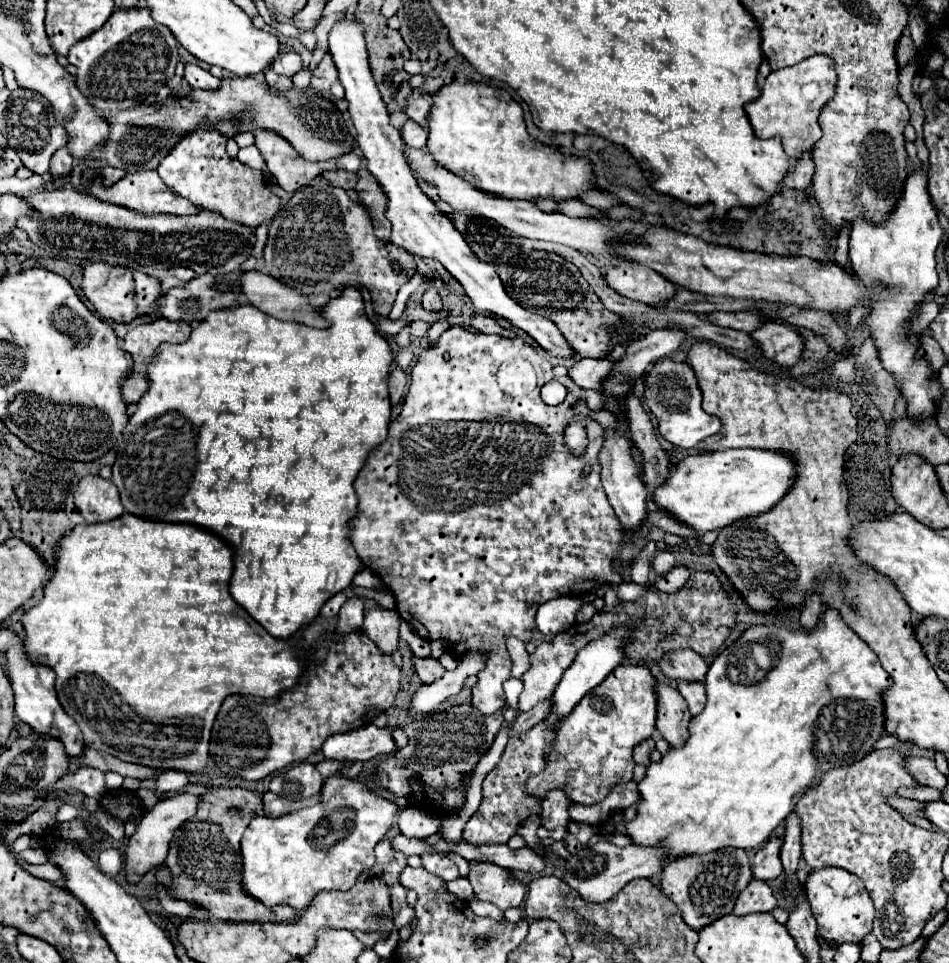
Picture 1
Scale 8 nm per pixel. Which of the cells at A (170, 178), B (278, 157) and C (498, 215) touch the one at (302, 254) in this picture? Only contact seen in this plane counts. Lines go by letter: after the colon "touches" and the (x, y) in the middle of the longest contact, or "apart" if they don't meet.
A: touches (278, 211)
B: touches (299, 189)
C: apart

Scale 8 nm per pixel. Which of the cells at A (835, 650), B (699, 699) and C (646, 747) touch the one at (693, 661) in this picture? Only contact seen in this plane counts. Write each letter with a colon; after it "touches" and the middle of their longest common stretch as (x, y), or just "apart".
A: touches (706, 673)
B: touches (691, 681)
C: apart

